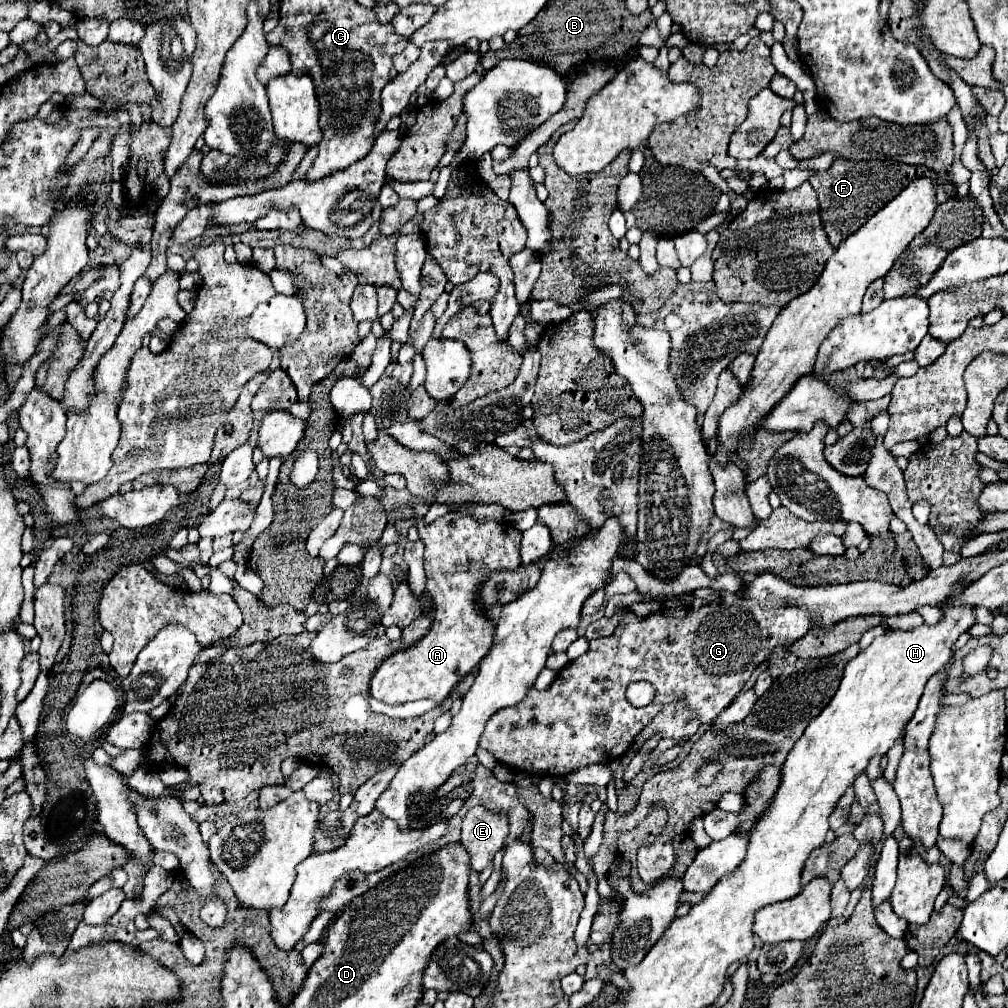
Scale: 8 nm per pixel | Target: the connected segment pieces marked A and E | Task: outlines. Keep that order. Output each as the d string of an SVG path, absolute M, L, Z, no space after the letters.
M448 513L430 525L418 519L418 533L426 543L426 593L436 601L436 615L430 631L416 645L394 653L374 673L370 693L390 705L416 699L434 699L440 703L480 663L488 647L492 647L494 623L476 603L478 587L490 573L518 567L522 533L512 523L482 523L470 515Z
M472 807L464 815L460 843L470 853L470 865L474 871L482 871L494 859L494 853L504 847L508 833L510 823L504 811Z

